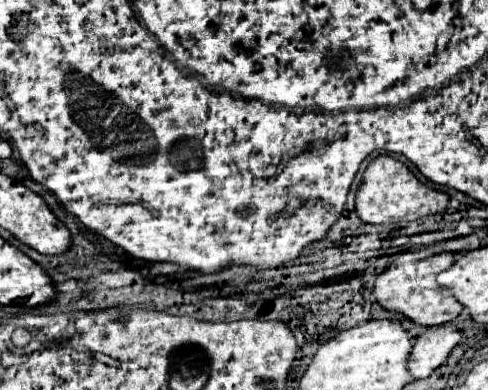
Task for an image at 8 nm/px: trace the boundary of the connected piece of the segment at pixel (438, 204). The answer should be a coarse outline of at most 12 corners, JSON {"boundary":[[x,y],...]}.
{"boundary":[[378,155],[356,193],[364,223],[444,213],[450,197]]}

